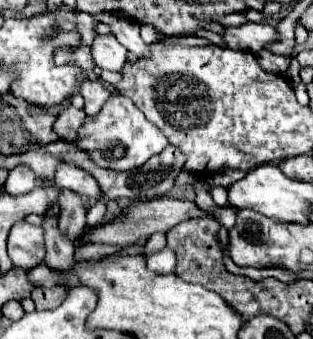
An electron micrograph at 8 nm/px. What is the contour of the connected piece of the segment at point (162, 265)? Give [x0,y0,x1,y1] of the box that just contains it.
[146,249,176,273]

